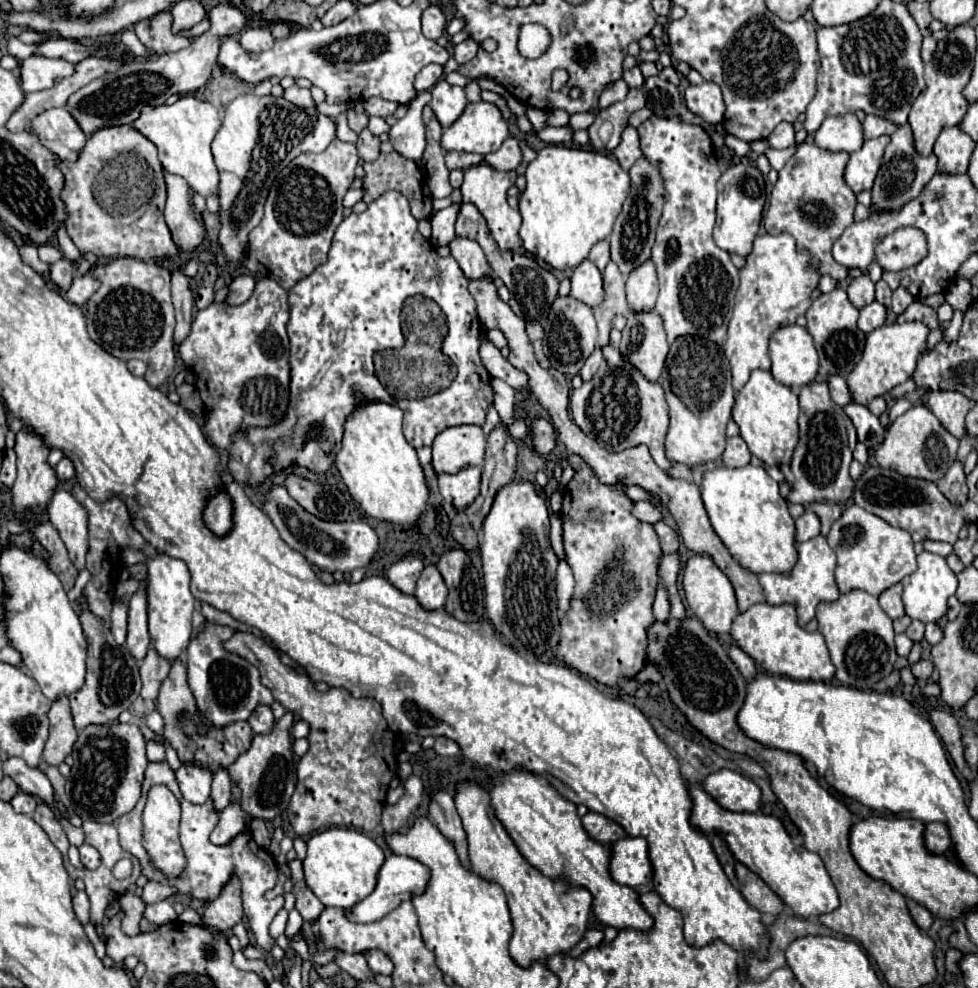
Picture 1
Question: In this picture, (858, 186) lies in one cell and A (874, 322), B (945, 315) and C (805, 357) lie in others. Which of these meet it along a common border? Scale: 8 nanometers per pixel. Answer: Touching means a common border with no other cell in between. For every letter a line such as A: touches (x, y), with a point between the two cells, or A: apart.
A: apart
B: apart
C: apart

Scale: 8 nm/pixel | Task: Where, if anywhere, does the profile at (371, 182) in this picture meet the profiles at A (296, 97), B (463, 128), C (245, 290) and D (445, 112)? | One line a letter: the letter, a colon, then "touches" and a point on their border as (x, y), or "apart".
A: apart
B: apart
C: apart
D: apart

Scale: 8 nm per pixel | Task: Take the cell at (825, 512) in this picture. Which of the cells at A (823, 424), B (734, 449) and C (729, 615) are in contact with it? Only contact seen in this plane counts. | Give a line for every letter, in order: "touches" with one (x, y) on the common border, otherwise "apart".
A: touches (826, 501)
B: apart
C: apart

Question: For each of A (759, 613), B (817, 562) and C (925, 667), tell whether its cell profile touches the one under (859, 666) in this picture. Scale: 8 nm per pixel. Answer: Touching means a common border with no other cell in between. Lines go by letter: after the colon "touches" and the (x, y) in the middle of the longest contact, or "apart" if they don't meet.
A: touches (828, 653)
B: touches (825, 601)
C: apart

